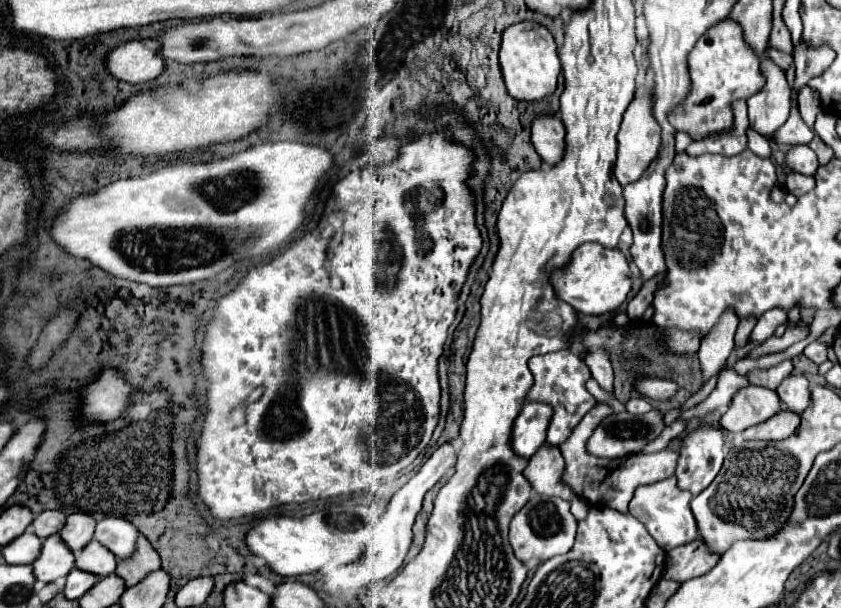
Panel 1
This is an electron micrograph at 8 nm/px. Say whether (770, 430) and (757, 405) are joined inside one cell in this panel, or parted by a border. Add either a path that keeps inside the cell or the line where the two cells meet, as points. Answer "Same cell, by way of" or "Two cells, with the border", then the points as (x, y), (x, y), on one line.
Two cells, with the border (739, 435), (742, 431), (767, 421), (783, 408)

